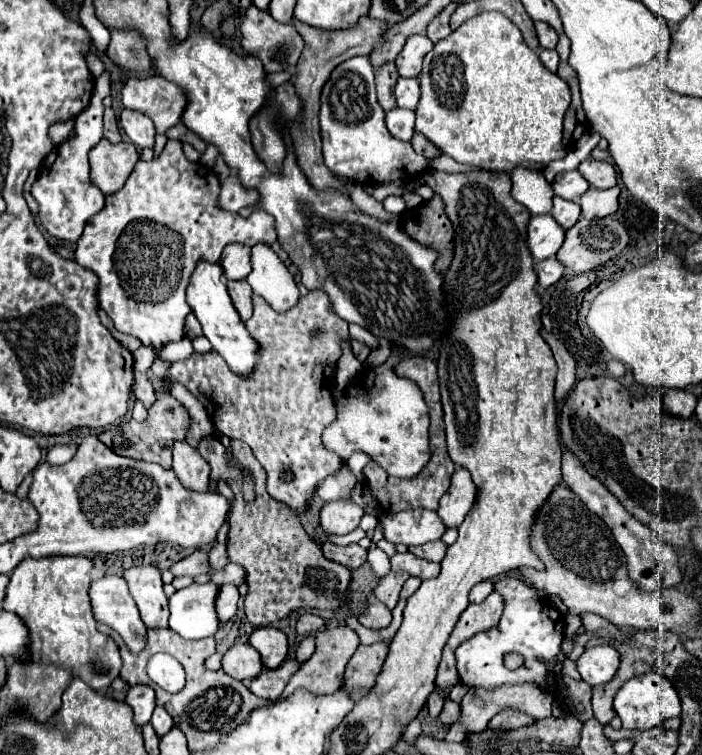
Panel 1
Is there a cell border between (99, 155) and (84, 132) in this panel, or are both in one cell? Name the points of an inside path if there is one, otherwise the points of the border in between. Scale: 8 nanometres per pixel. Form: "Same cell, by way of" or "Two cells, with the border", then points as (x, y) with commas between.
Two cells, with the border (104, 138), (101, 139), (101, 141), (99, 141), (97, 145), (95, 145), (89, 151), (88, 156), (90, 161), (91, 181), (106, 196)

